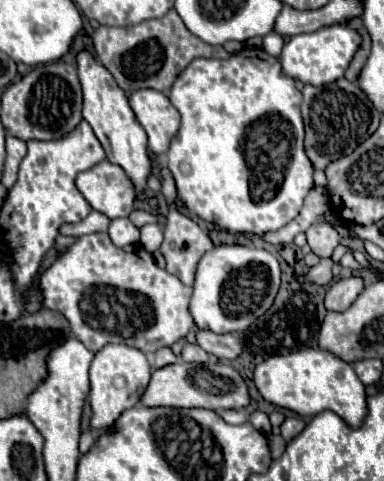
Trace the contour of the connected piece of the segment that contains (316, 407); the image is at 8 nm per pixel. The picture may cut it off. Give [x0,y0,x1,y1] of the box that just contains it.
[253,348,367,428]

